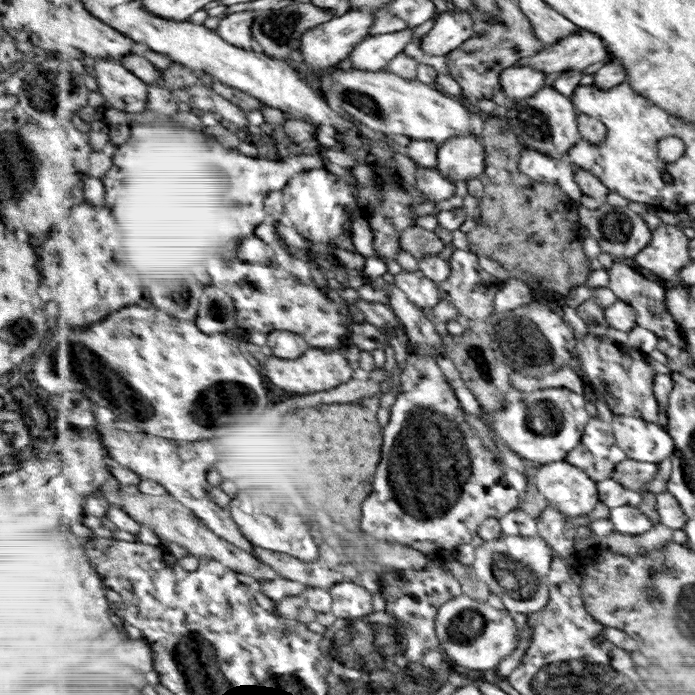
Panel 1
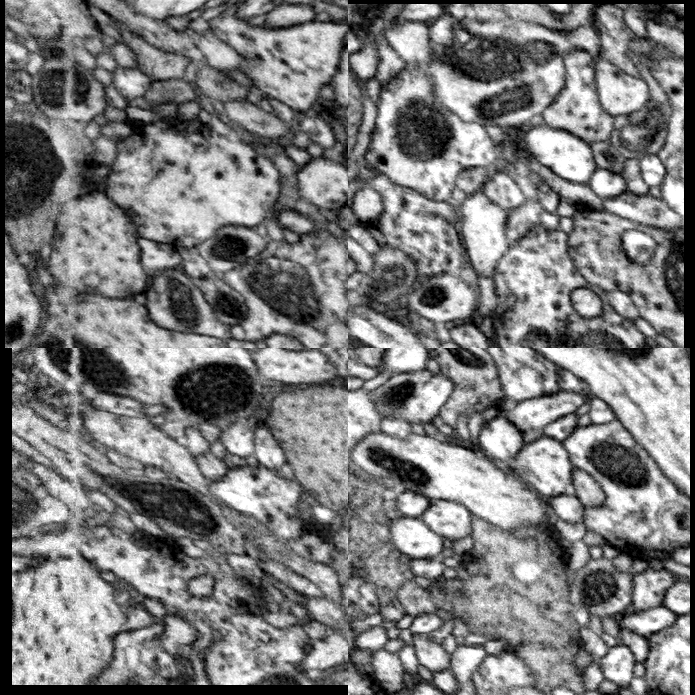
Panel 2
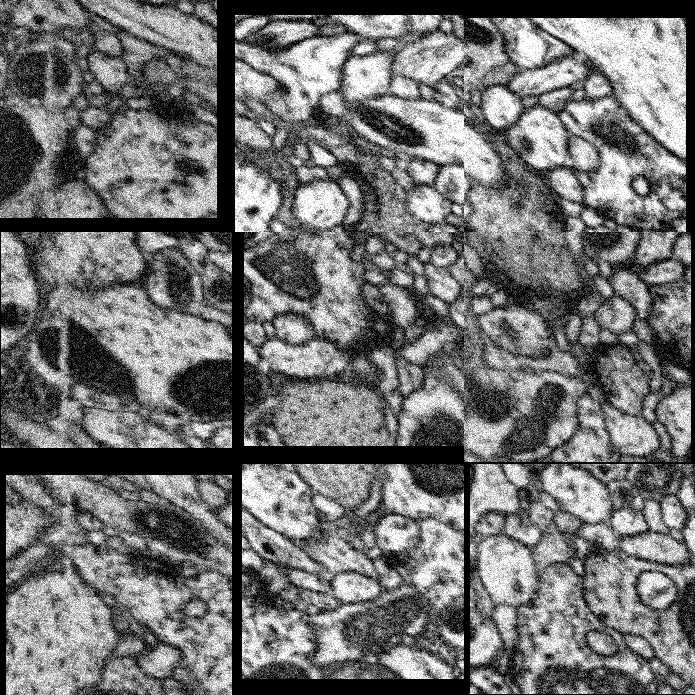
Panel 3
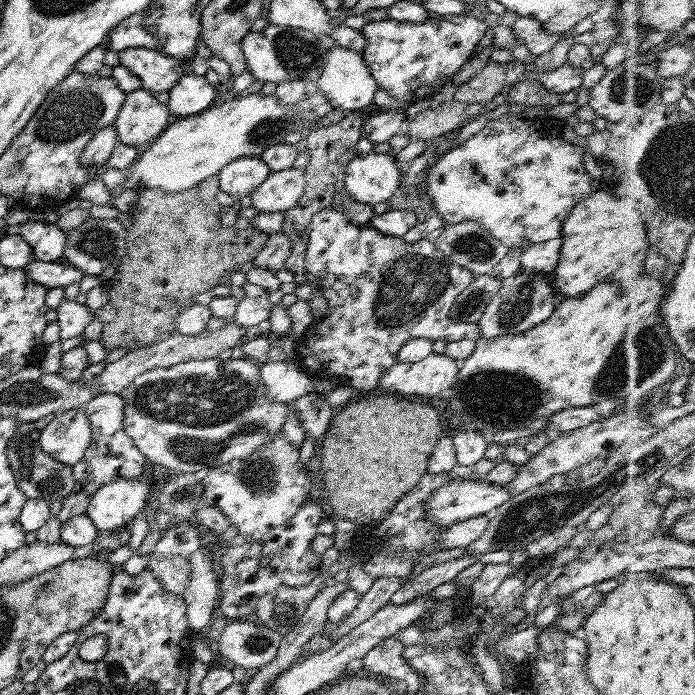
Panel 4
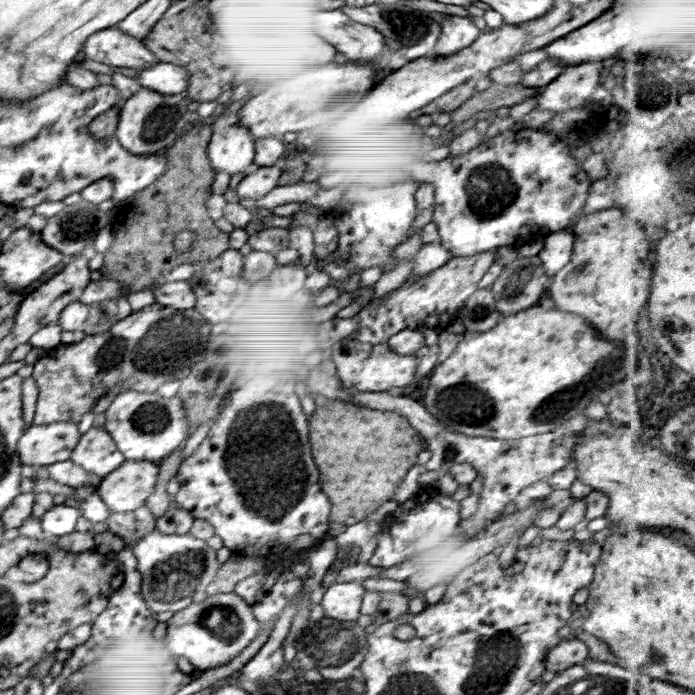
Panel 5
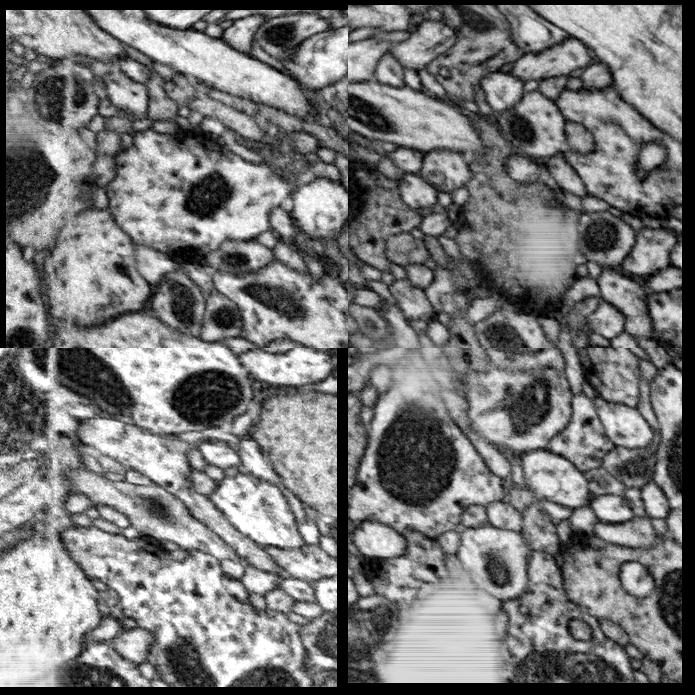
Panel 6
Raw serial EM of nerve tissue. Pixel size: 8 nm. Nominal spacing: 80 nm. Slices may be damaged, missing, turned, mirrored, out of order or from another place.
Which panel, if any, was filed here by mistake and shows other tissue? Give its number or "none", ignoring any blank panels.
none

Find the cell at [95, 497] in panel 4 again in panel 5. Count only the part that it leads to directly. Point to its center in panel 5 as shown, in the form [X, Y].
[126, 487]

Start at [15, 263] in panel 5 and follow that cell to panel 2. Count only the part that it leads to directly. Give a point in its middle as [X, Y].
[651, 587]

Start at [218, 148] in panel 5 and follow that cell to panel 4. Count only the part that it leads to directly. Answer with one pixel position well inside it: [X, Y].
[241, 175]

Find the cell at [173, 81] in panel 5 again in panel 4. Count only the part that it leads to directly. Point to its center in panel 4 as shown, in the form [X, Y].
[190, 95]

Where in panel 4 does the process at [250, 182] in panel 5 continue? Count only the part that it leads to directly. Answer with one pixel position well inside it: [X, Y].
[278, 192]

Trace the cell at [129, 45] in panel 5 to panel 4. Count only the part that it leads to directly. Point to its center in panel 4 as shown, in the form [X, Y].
[157, 72]

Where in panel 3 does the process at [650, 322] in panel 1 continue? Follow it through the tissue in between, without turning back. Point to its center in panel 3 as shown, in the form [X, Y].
[627, 283]

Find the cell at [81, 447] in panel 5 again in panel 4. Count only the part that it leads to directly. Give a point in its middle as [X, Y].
[109, 456]

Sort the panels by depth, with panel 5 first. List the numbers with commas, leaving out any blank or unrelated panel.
5, 1, 6, 3, 2, 4

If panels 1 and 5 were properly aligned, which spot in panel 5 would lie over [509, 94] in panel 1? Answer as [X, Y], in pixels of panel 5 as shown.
[185, 94]

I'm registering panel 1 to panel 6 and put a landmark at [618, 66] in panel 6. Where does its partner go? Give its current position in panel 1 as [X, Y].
[631, 62]

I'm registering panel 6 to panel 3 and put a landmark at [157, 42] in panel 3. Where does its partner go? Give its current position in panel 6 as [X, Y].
[177, 66]

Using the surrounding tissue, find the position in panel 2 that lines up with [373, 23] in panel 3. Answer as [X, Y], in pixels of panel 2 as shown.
[365, 356]

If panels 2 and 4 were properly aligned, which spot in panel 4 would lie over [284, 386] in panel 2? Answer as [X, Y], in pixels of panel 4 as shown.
[422, 397]

